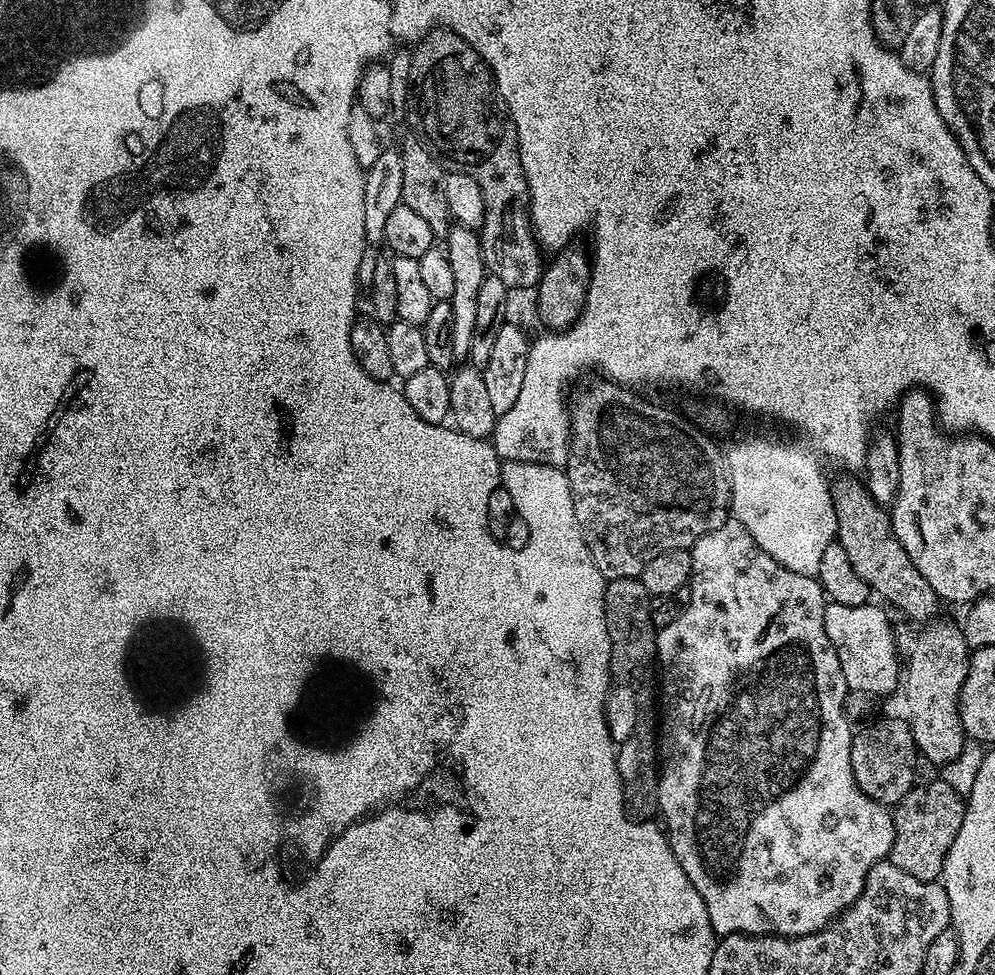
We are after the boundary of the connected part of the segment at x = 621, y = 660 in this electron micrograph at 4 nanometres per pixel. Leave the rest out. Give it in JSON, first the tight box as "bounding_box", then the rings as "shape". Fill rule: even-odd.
{"bounding_box":[604,576,660,822],"shape":[[[623,576],[609,580],[604,586],[604,613],[608,631],[608,698],[604,702],[604,714],[608,717],[608,732],[616,750],[616,769],[624,791],[624,810],[637,822],[648,822],[660,810],[656,793],[658,779],[658,736],[654,729],[658,724],[658,661],[656,658],[656,634],[658,629],[650,622],[650,597],[646,586],[635,576]]]}

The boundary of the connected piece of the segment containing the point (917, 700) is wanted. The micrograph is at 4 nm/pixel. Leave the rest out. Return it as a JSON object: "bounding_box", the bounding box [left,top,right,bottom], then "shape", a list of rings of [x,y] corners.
{"bounding_box":[902,619,970,766],"shape":[[[933,619],[921,627],[924,629],[917,634],[902,672],[902,693],[908,703],[906,721],[912,728],[917,753],[937,766],[954,762],[954,758],[962,754],[966,742],[960,717],[960,691],[962,682],[966,682],[970,655],[963,627],[957,621],[955,624],[952,620],[940,619]]]}

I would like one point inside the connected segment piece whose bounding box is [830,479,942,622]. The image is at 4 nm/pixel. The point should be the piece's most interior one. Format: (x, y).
(863, 527)

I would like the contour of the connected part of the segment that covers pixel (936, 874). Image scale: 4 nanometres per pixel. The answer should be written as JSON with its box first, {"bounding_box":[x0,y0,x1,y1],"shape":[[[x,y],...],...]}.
{"bounding_box":[892,778,965,881],"shape":[[[936,778],[933,784],[912,787],[892,812],[892,864],[919,880],[939,881],[944,875],[946,854],[950,854],[950,846],[954,846],[954,838],[958,838],[958,830],[962,827],[965,803],[965,797],[959,796],[950,786],[946,786],[942,778]]]}

